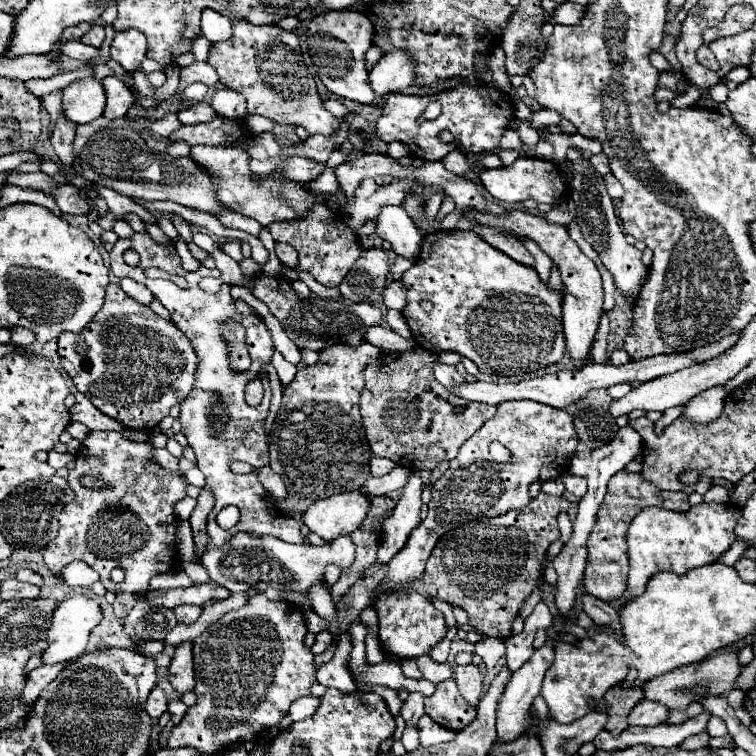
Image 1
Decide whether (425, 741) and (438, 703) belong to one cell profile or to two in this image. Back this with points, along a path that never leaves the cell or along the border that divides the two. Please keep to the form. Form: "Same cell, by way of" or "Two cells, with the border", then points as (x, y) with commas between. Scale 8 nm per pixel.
Two cells, with the border (425, 714), (429, 715), (432, 719), (434, 719), (434, 721), (441, 722), (441, 724), (444, 727), (447, 727), (451, 730), (458, 730), (459, 732)

